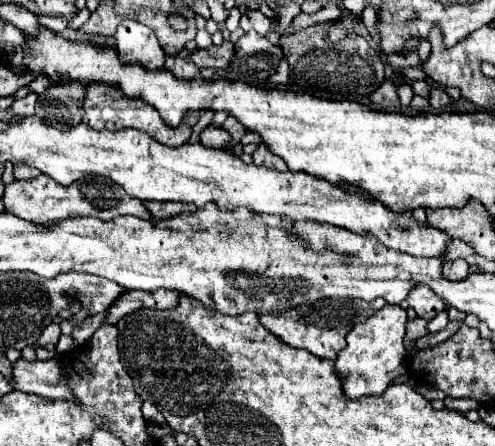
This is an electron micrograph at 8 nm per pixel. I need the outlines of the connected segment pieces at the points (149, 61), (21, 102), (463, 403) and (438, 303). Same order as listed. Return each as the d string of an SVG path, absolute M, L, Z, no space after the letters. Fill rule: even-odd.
M125 19L121 21L115 39L117 39L117 53L123 63L143 65L149 71L163 69L165 53L149 27L141 25L139 21Z
M31 92L25 97L14 101L11 105L11 111L13 111L15 115L34 115L37 99L38 94Z
M445 397L443 403L445 403L445 407L449 407L449 409L457 409L457 411L461 411L461 413L467 413L467 411L479 407L479 403L471 398L453 399L451 397Z
M417 285L409 297L407 297L407 303L417 311L417 315L425 321L431 321L435 319L437 313L445 311L445 303L427 287L427 285Z

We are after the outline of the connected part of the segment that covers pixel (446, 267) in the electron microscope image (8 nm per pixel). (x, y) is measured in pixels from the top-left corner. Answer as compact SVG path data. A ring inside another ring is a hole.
M455 259L455 261L445 261L443 263L443 275L449 281L461 281L469 275L469 265L465 259Z

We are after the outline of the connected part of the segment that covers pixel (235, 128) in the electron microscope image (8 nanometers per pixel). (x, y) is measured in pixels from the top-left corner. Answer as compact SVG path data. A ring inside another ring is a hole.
M231 115L225 119L225 123L223 123L221 127L225 127L225 129L231 133L233 143L239 143L239 139L241 139L241 137L247 133L247 129L245 129L245 127L243 127L243 125L241 125L241 123L235 119L235 117L231 117Z

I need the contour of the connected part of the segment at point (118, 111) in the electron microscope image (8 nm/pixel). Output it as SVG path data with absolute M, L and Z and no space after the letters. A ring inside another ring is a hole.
M89 83L85 87L85 123L97 131L119 131L119 129L139 129L145 131L147 135L151 135L153 139L157 139L159 143L165 143L169 147L177 147L183 145L185 141L189 141L191 137L191 129L193 125L199 121L199 113L189 113L189 117L185 117L185 121L181 121L181 125L177 127L169 127L165 125L165 121L161 119L161 115L157 113L157 109L141 99L131 99L125 97L121 93L121 89L117 89L117 85L109 85L109 83Z

